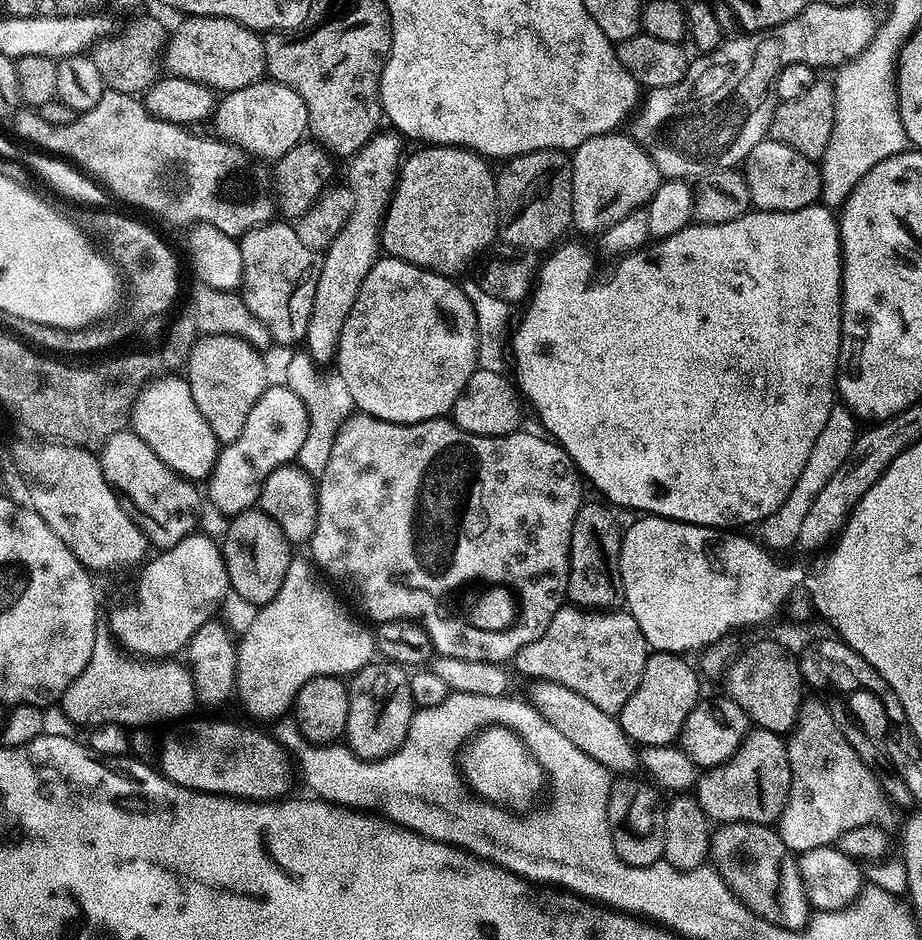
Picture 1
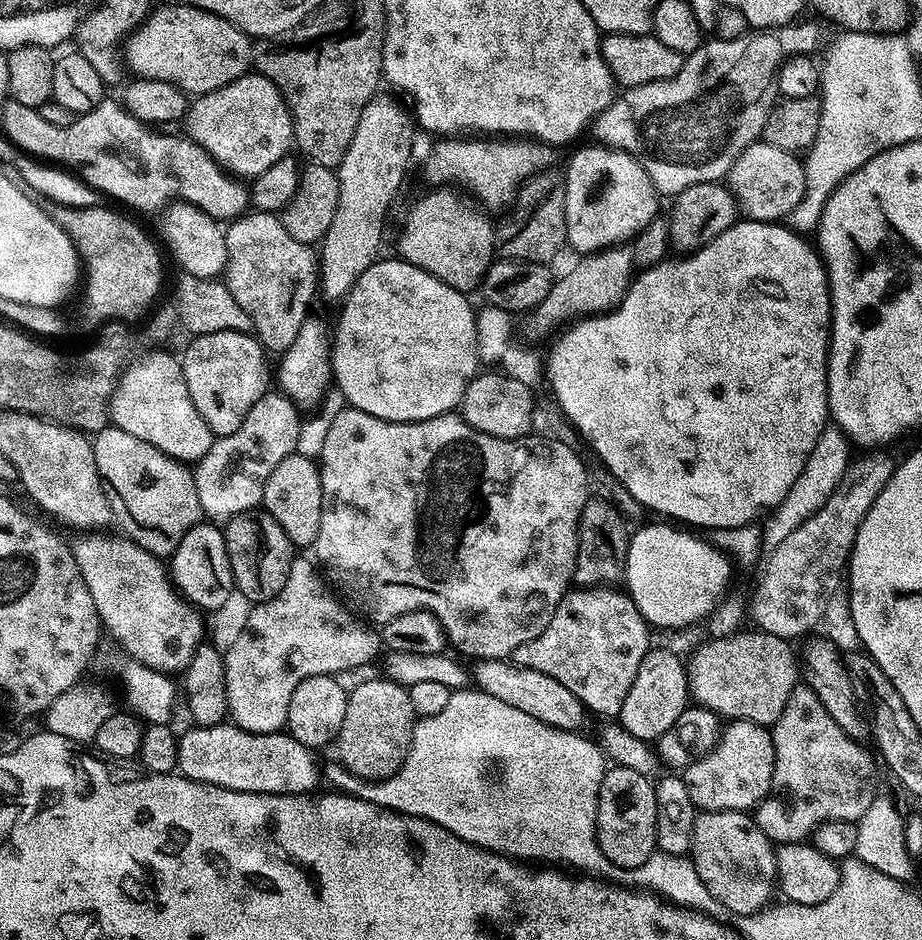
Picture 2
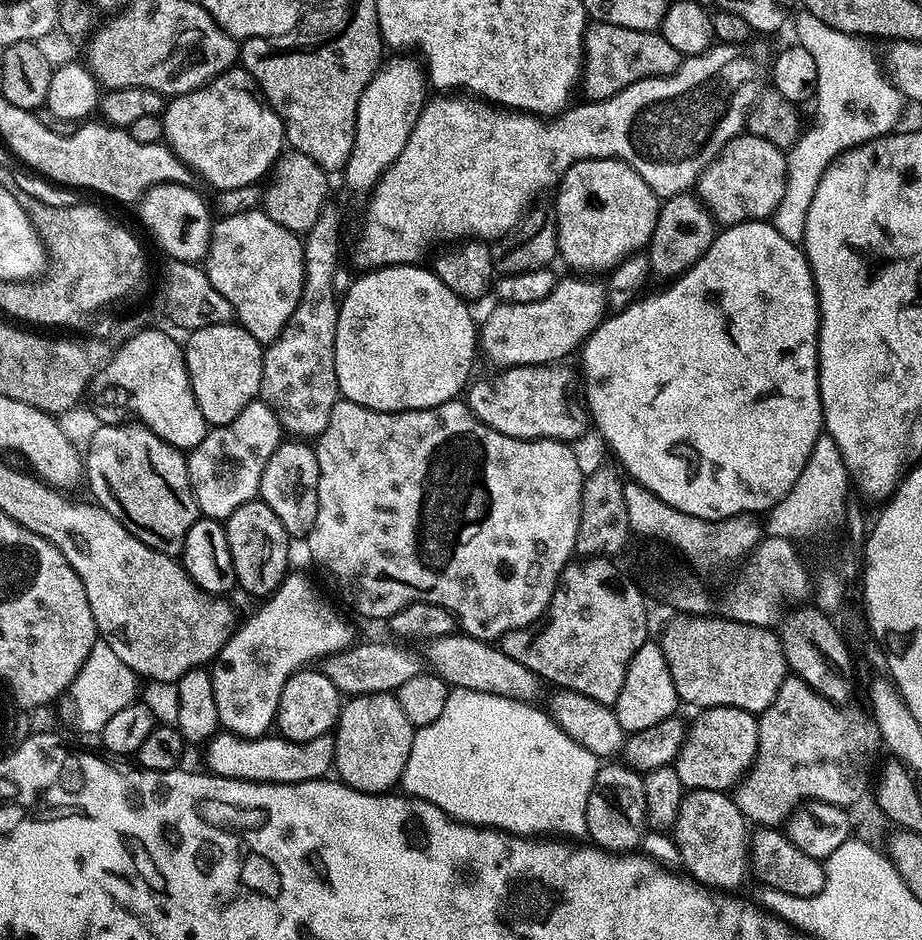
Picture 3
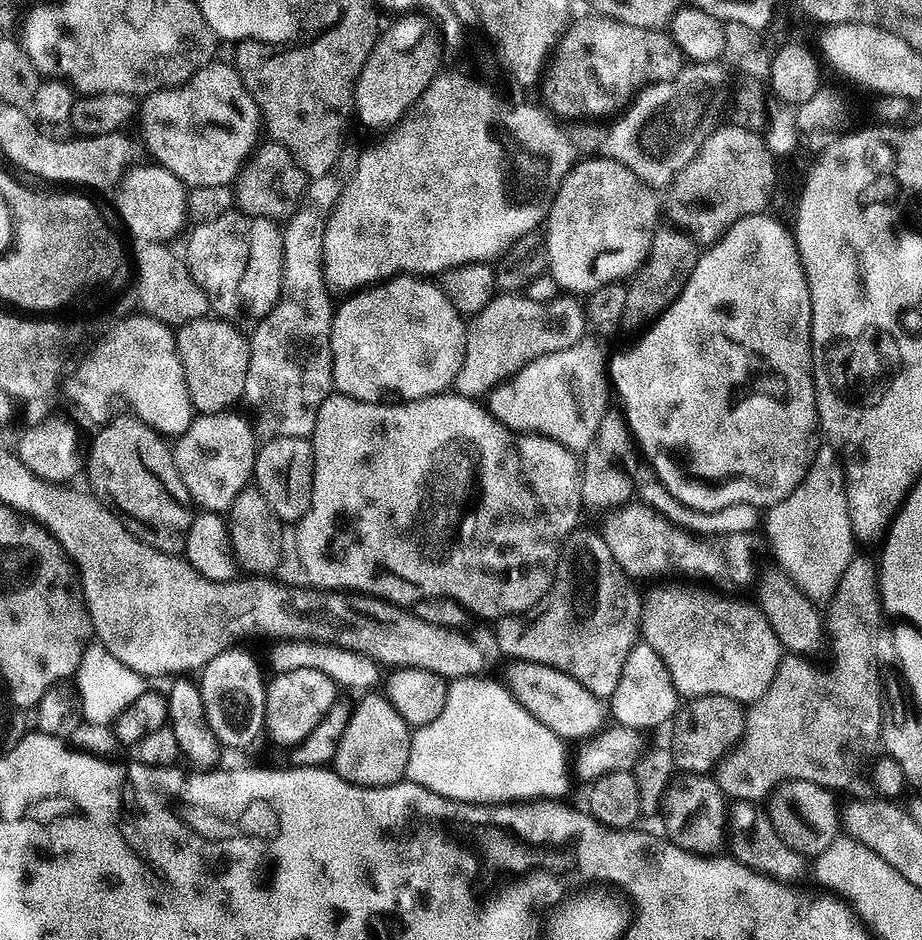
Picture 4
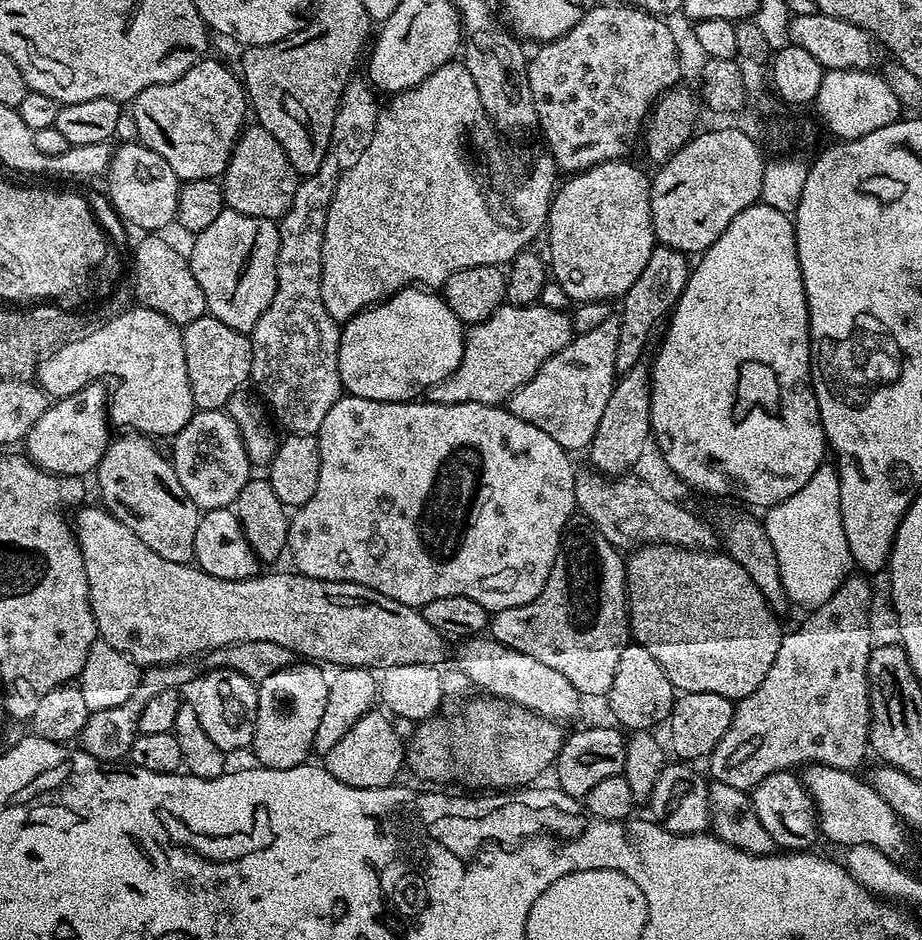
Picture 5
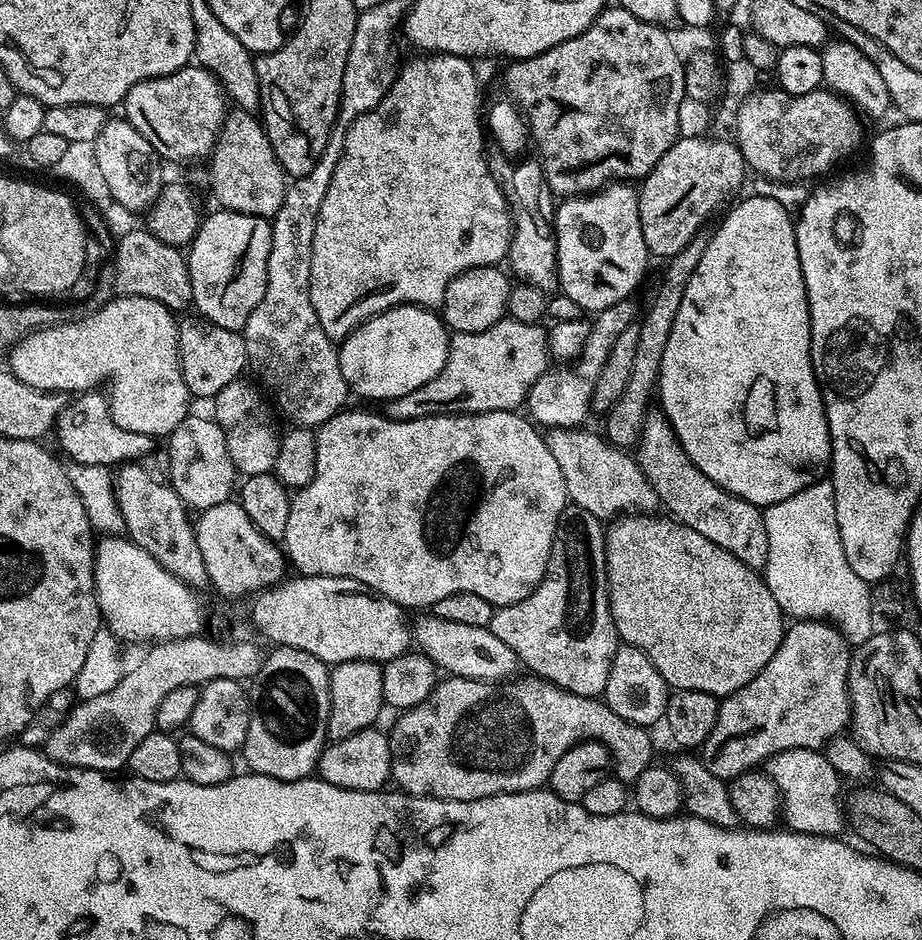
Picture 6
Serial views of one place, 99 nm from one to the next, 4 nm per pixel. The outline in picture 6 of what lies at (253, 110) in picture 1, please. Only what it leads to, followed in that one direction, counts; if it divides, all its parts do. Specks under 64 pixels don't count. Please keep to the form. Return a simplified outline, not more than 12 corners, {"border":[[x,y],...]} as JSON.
{"border":[[199,66],[138,82],[123,115],[161,161],[211,157],[226,93]]}

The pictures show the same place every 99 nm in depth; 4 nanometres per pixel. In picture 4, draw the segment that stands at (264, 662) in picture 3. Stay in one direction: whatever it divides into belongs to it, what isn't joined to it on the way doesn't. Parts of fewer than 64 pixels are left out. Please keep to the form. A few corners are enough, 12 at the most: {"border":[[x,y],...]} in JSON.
{"border":[[240,647],[198,676],[225,749],[265,731],[266,675]]}

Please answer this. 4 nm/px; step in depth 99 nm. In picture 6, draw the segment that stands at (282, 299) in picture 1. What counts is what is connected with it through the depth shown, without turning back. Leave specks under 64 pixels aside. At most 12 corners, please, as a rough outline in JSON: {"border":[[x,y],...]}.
{"border":[[215,210],[186,252],[192,304],[240,332],[266,294],[271,223]]}

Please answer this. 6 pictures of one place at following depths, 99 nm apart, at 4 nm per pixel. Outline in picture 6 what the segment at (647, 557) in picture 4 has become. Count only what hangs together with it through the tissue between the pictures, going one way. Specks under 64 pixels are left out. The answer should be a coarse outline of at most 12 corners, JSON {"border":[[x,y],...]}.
{"border":[[584,426],[546,432],[569,501],[601,522],[661,502],[625,449]]}

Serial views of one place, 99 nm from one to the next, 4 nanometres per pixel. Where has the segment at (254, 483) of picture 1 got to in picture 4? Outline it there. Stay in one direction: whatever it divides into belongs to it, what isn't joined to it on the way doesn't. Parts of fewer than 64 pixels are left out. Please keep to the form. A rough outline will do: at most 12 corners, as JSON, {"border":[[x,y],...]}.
{"border":[[236,410],[171,445],[193,505],[217,514],[253,483],[258,439]]}

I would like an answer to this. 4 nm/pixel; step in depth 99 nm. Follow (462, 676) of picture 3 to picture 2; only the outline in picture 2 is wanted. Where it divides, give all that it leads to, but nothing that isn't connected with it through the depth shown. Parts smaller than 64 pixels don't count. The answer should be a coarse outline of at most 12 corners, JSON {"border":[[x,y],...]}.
{"border":[[507,659],[474,668],[481,691],[563,732],[584,703],[550,674]]}

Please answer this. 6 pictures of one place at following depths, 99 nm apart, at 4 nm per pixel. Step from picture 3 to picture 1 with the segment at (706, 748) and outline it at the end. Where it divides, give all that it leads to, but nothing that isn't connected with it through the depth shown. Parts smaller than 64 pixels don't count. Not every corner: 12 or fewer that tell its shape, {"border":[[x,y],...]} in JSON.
{"border":[[753,727],[697,779],[709,821],[775,825],[791,792],[785,737]]}

